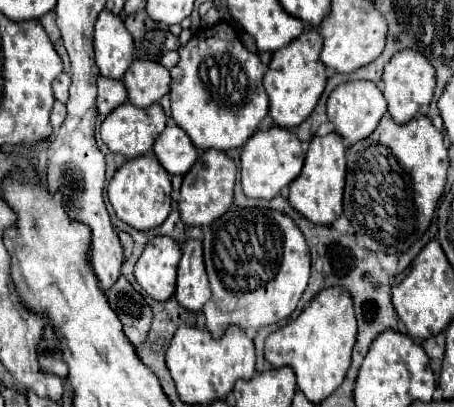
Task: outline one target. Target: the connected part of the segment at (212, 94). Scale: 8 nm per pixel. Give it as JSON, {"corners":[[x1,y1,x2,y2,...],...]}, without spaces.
{"corners":[[225,21,199,29,191,41,179,49,179,55,179,63,171,69,173,83,169,97,173,121,201,151,243,147,269,113,269,97,263,89,267,65,259,61,257,53,243,47,237,31]]}

